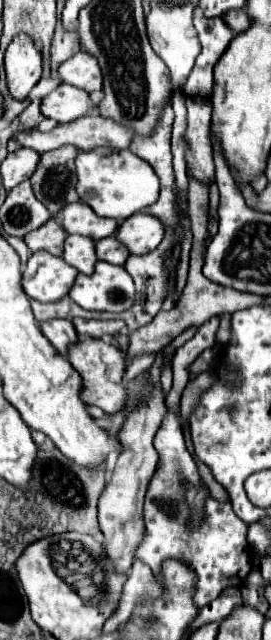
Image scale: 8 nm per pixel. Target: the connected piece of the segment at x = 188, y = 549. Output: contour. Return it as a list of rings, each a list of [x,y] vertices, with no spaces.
[[[168,409],[166,419],[162,421],[162,427],[158,429],[154,437],[154,447],[160,455],[162,467],[154,473],[154,479],[150,481],[148,493],[146,493],[146,503],[144,503],[144,521],[146,521],[146,533],[144,539],[136,551],[136,557],[146,561],[154,575],[160,573],[160,565],[164,559],[182,559],[184,563],[192,565],[192,569],[198,573],[198,583],[196,583],[196,595],[194,601],[198,607],[208,605],[214,601],[222,589],[226,587],[240,587],[250,573],[250,549],[246,541],[248,525],[242,523],[232,511],[230,503],[218,503],[208,495],[206,499],[206,521],[200,527],[192,527],[188,519],[192,517],[190,507],[186,505],[184,485],[200,485],[202,479],[198,475],[196,463],[192,455],[186,449],[182,427],[178,413],[174,409]]]

